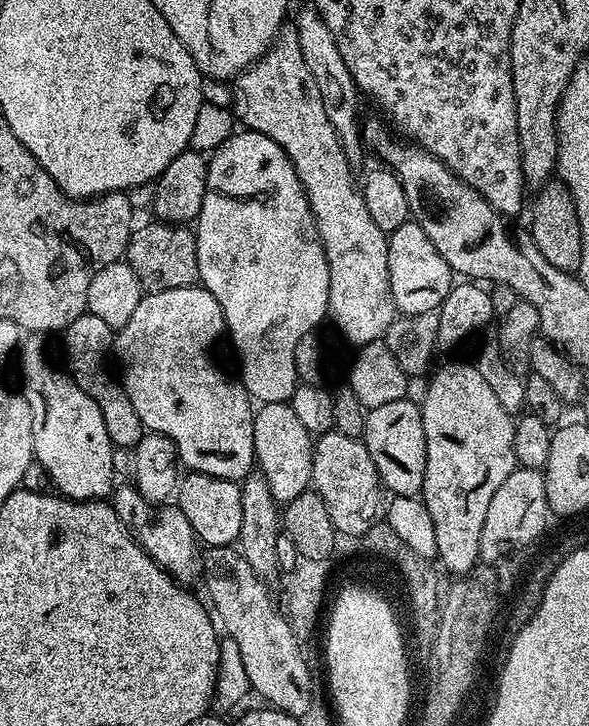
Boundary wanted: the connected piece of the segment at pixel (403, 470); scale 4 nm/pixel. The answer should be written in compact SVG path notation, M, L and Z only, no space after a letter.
M405 398L398 402L386 402L386 406L367 409L362 439L378 470L381 484L392 496L419 497L423 493L424 479L426 478L426 430L422 426L422 414L417 401Z

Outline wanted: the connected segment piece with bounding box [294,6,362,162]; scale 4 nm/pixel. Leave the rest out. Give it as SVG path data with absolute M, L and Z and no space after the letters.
M305 6L297 14L294 27L298 34L298 46L302 46L302 59L310 69L314 82L318 82L318 94L322 94L322 106L326 110L326 118L330 118L330 124L338 134L338 142L349 160L359 161L360 148L362 149L360 121L362 93L352 80L350 70L346 70L346 62L342 62L342 54L338 54L338 42L334 42L334 34L330 34L330 28L326 26L326 22L322 22L318 10L314 7Z

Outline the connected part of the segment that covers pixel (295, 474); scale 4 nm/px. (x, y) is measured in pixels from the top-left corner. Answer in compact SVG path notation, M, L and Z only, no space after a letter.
M291 403L262 404L254 412L254 450L255 467L259 475L266 478L270 494L277 505L288 504L298 494L309 491L312 483L312 433L302 426L301 420L294 414Z

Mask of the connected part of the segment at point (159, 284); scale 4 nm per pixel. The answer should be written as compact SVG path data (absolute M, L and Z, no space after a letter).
M155 223L133 227L128 243L126 263L138 274L141 289L165 292L193 287L200 278L195 231L183 224Z

